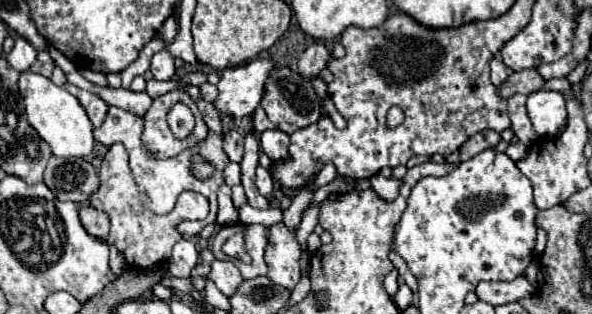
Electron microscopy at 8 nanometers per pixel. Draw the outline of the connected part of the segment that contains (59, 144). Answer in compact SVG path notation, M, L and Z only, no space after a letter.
M22 72L20 74L20 94L24 98L26 116L28 122L34 126L34 130L40 134L40 138L52 148L54 156L62 158L86 158L94 150L94 126L84 112L82 104L66 90L56 86L50 78L34 72Z

